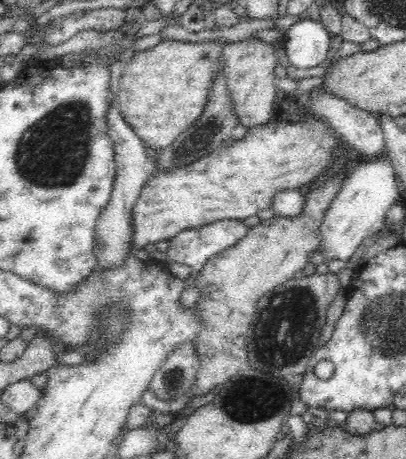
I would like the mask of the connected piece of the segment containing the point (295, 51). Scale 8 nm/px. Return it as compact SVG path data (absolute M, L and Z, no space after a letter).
M305 18L288 27L283 38L290 65L309 69L326 62L331 53L331 36L321 21Z

